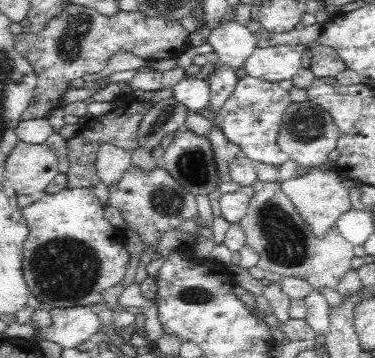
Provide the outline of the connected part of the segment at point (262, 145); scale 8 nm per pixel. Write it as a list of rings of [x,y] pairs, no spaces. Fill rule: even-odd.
[[[250,76],[238,81],[228,100],[216,112],[217,121],[228,140],[241,148],[241,153],[264,164],[284,164],[289,156],[282,152],[278,135],[287,106],[292,104],[289,91],[278,83],[262,81]]]

